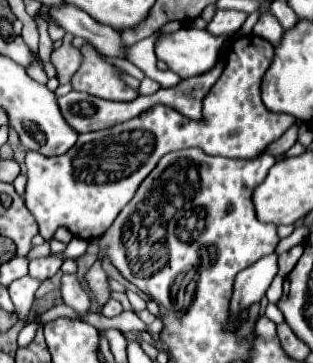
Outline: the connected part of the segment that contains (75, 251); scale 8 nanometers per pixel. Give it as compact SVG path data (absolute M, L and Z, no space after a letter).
M74 236L66 249L63 251L64 260L66 259L77 259L82 256L88 247L88 241L82 238Z

